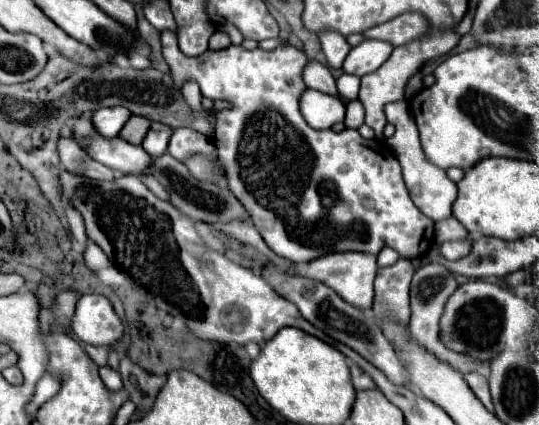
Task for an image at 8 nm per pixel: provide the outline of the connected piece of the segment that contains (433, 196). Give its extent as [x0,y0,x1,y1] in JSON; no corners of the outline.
[383,101,457,221]

